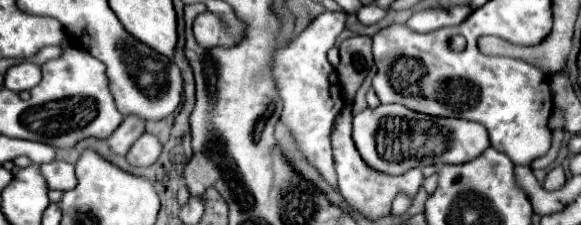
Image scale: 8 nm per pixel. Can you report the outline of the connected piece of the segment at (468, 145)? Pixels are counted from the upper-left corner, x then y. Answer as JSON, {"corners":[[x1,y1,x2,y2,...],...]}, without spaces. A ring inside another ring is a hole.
{"corners":[[388,104,378,106,374,110,366,108,352,120,352,140,356,144,356,150,360,152,362,160,376,172,382,174,404,174,410,168,422,168,422,166,438,166,438,164,464,164,474,158,478,158,488,146,488,132,482,124,464,120,464,118,436,118,426,116,414,110,408,110,400,104]]}

